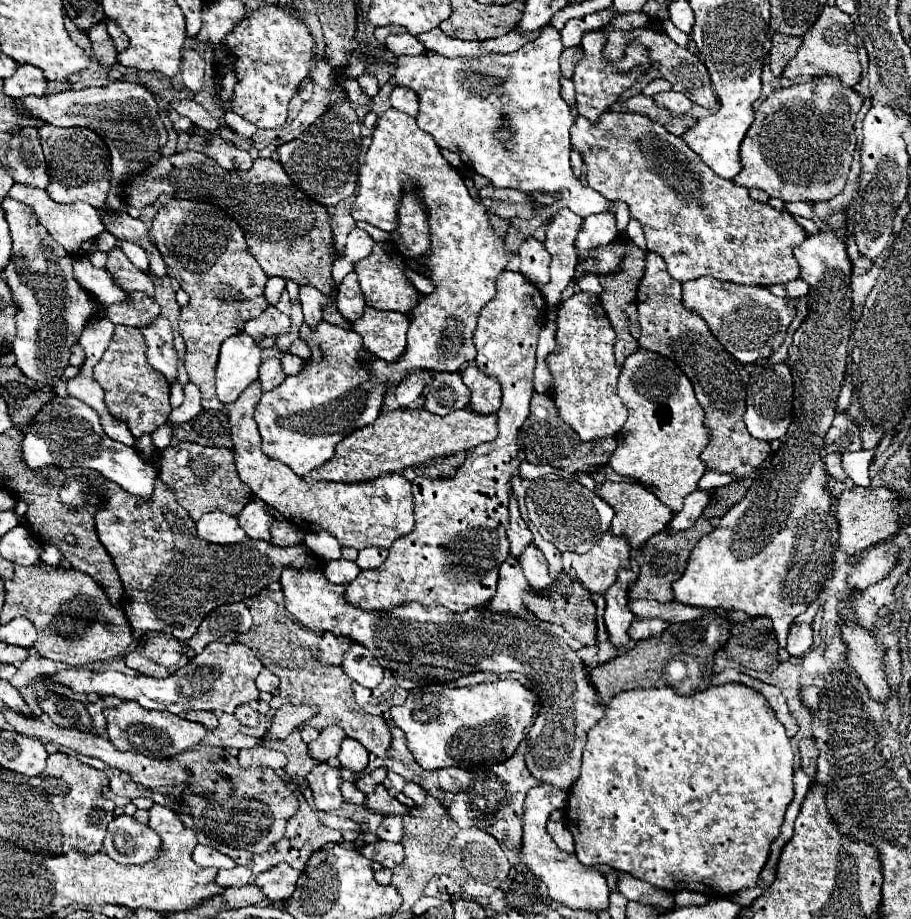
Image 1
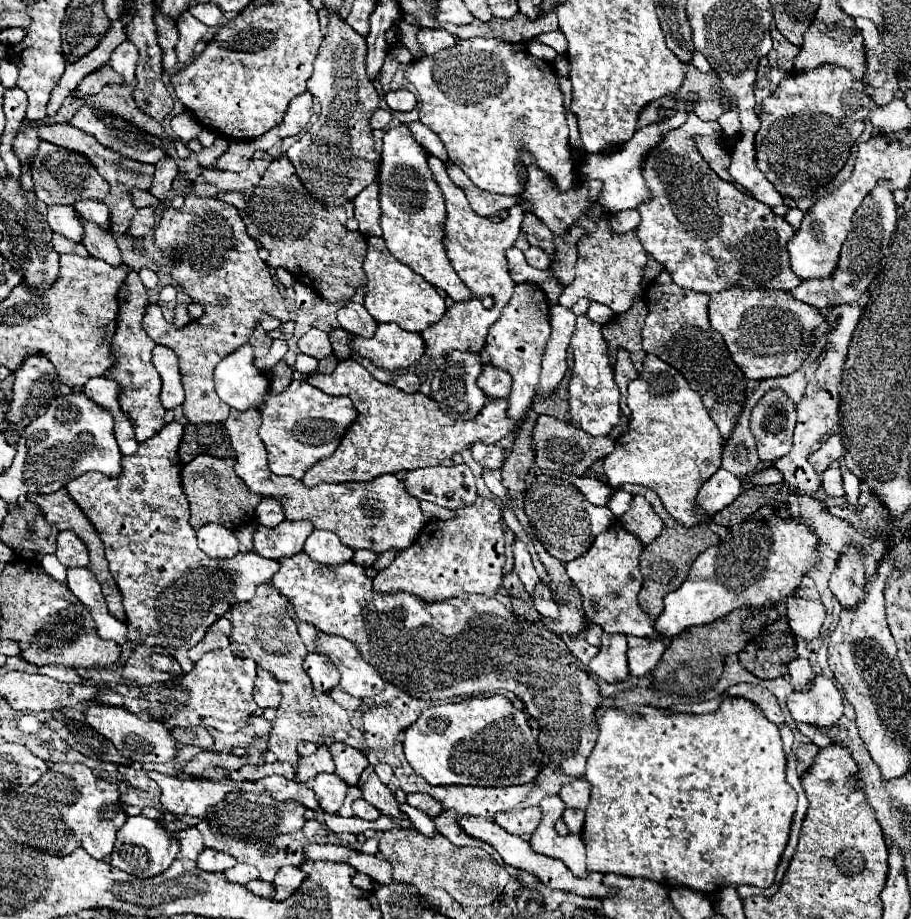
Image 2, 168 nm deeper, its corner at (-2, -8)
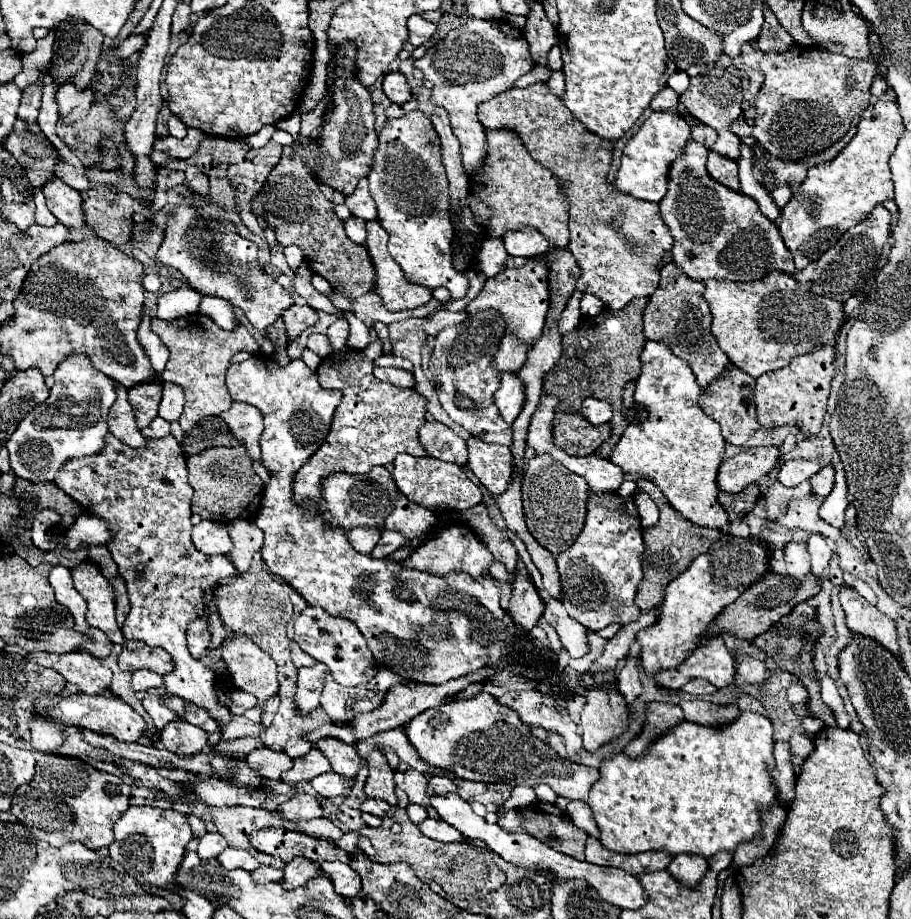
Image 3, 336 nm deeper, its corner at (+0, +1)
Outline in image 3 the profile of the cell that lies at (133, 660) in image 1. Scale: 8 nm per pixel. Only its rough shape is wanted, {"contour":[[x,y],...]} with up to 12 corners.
{"contour":[[127,640],[121,670],[167,674],[171,656],[139,640]]}

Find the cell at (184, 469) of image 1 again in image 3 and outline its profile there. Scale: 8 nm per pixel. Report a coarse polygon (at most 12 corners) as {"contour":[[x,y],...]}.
{"contour":[[245,446],[187,458],[193,514],[255,520],[263,484]]}

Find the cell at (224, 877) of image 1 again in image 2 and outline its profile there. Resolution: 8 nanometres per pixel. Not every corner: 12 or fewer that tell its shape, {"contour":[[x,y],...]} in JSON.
{"contour":[[237,863],[225,877],[231,883],[247,885],[259,877],[259,871],[251,865]]}

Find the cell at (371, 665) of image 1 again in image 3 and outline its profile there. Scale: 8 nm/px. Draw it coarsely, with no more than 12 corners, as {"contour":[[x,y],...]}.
{"contour":[[307,606],[295,642],[341,686],[365,684],[377,664],[351,620]]}

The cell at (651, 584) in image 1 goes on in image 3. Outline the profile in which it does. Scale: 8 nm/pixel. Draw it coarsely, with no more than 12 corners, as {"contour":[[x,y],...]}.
{"contour":[[657,502],[661,518],[643,530],[637,606],[653,610],[663,586],[721,536]]}

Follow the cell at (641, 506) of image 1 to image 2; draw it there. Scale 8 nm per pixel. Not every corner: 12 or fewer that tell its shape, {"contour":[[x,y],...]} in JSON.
{"contour":[[633,497],[621,517],[629,533],[649,545],[663,529],[663,521],[649,501]]}

